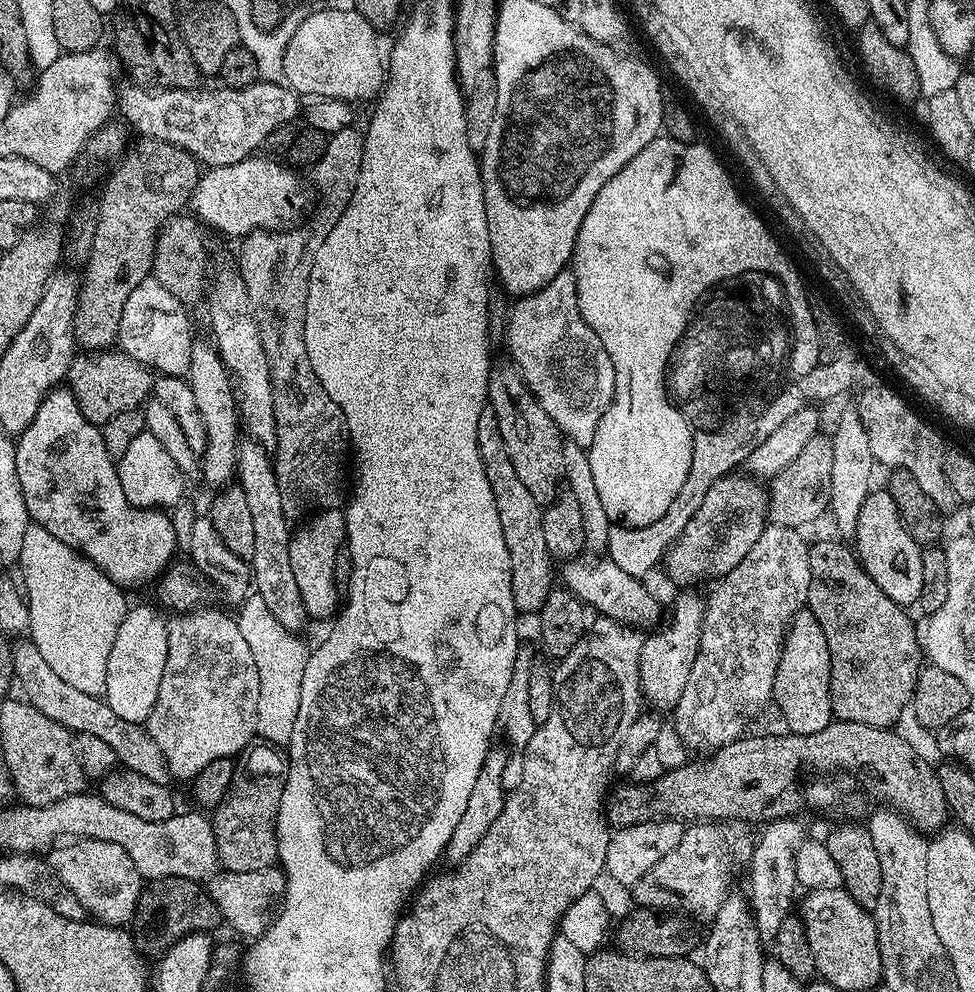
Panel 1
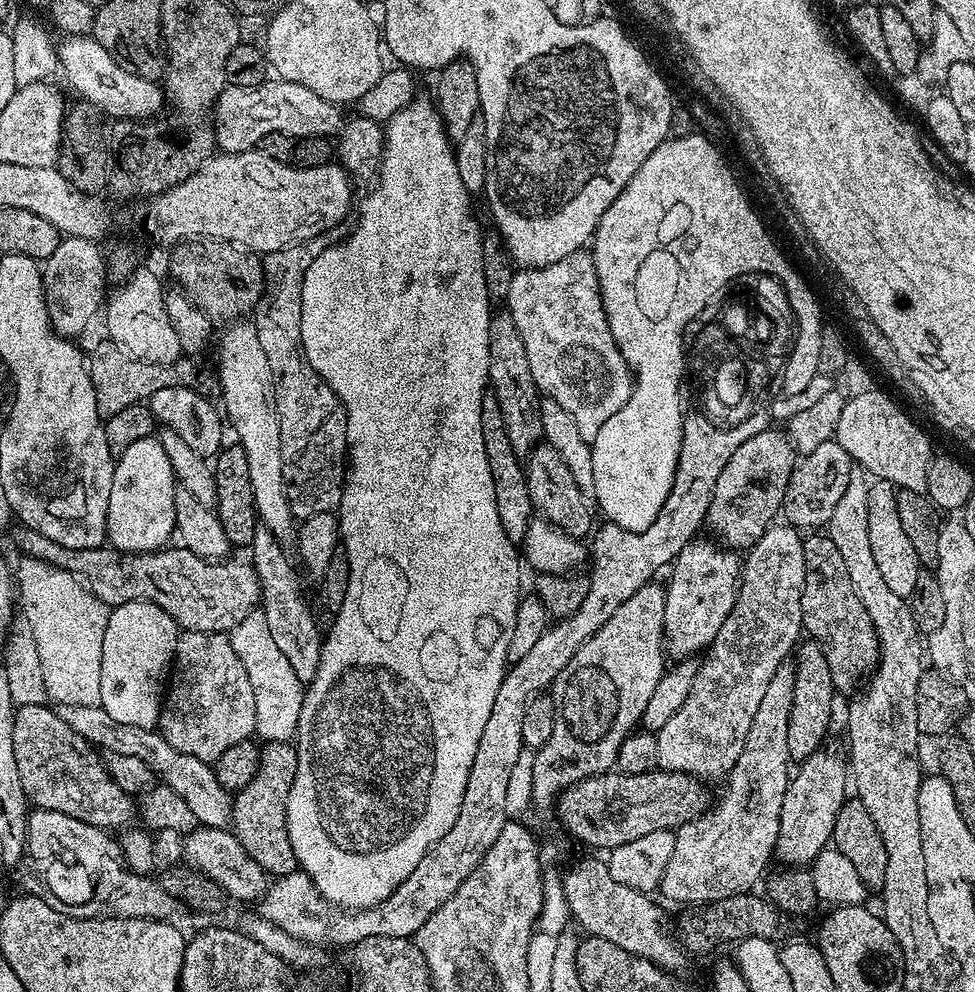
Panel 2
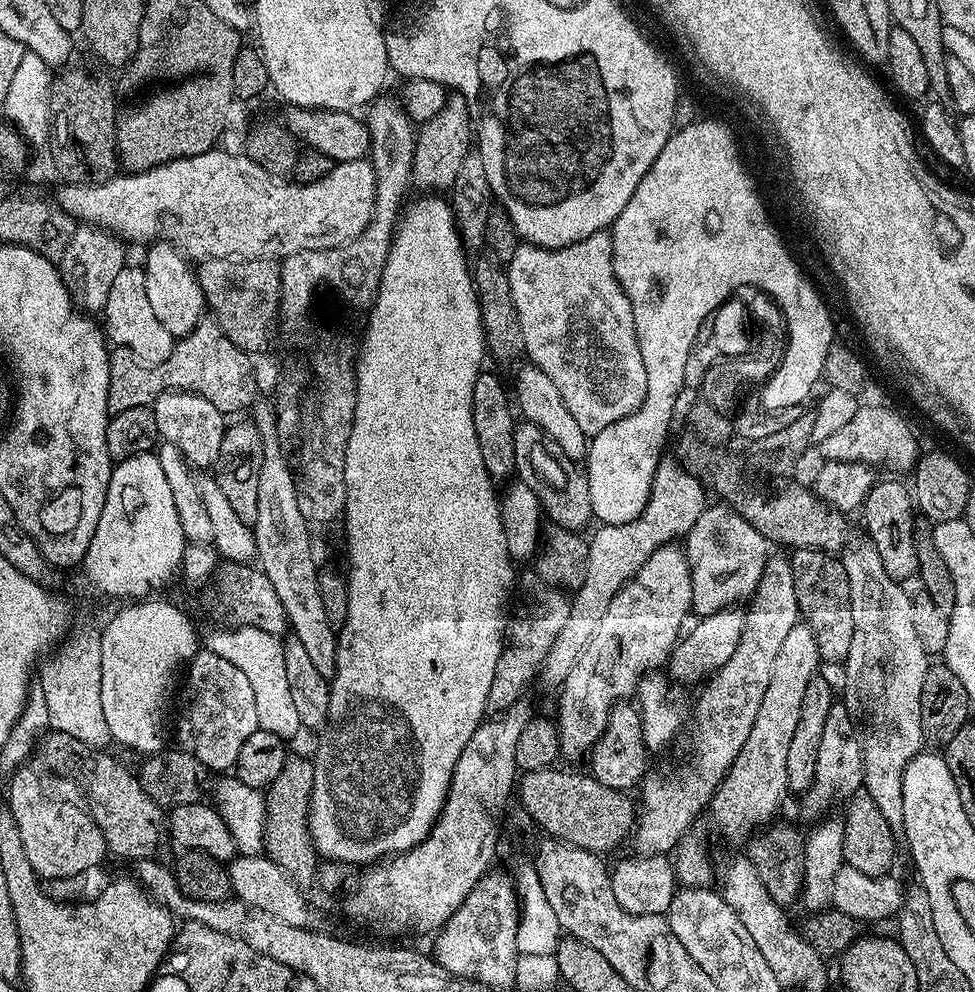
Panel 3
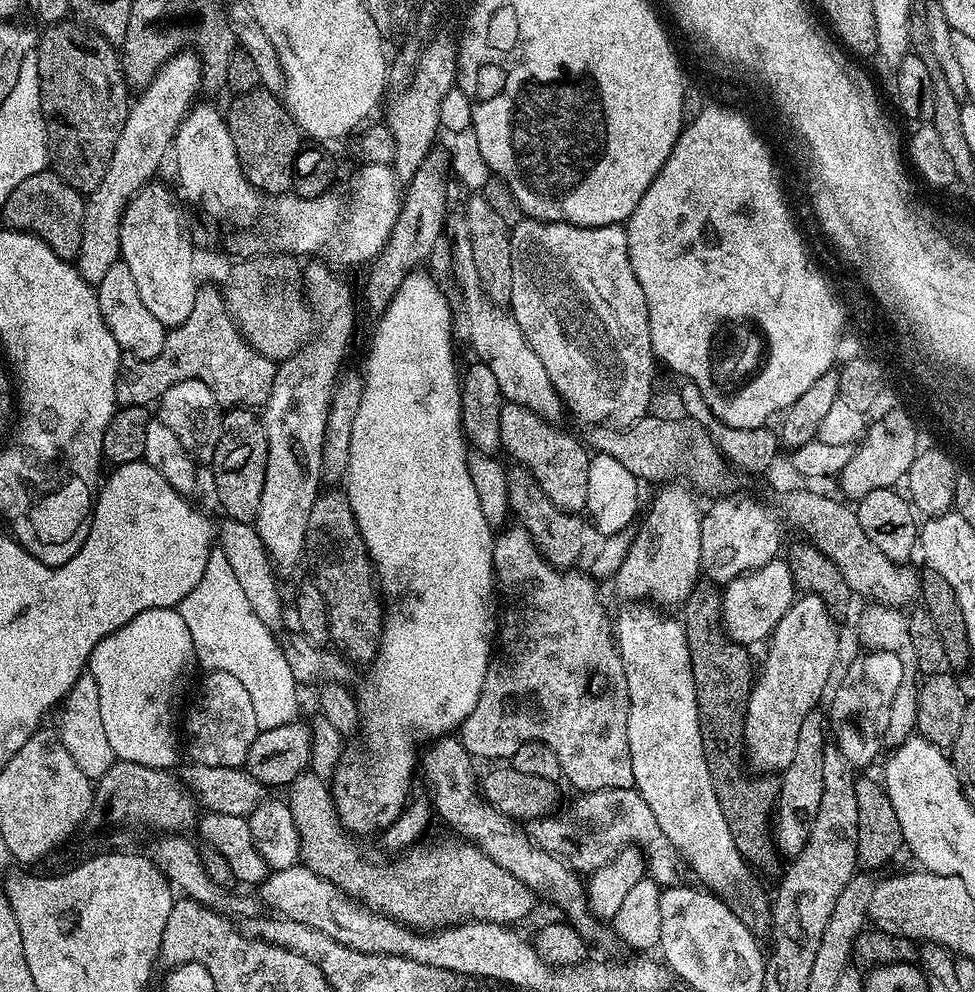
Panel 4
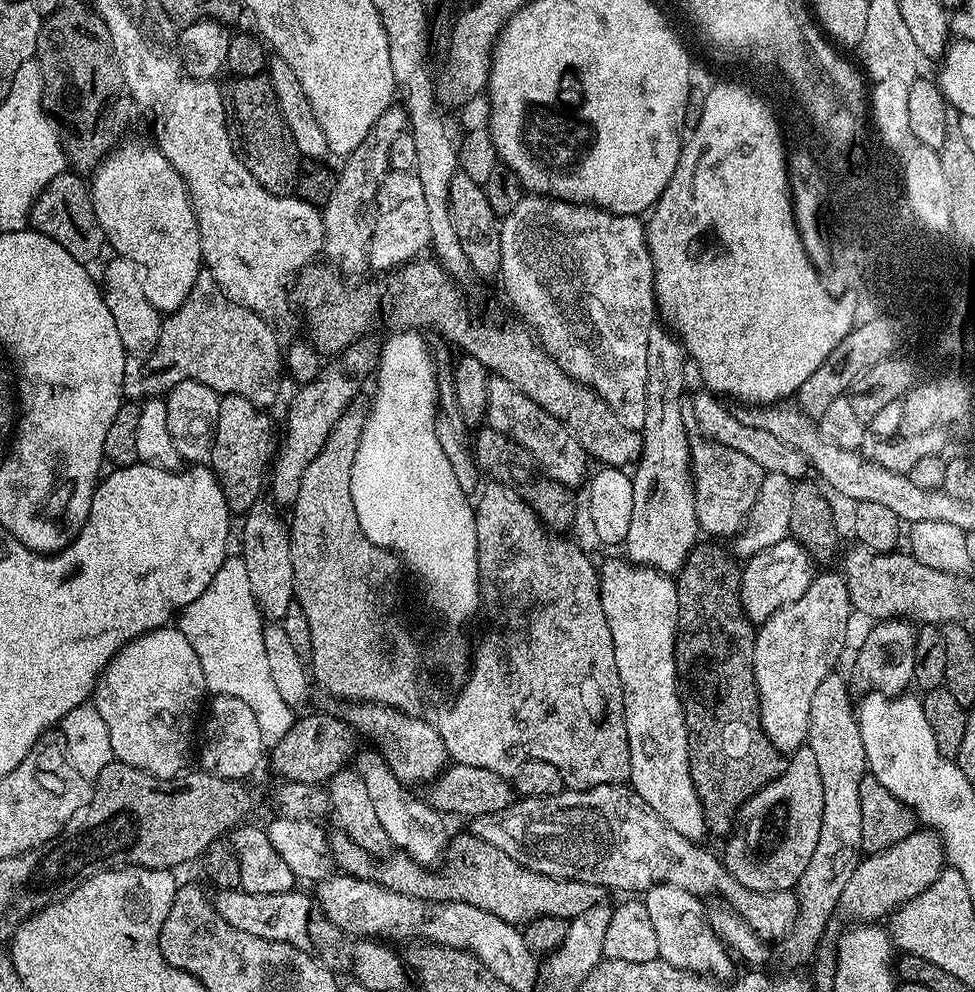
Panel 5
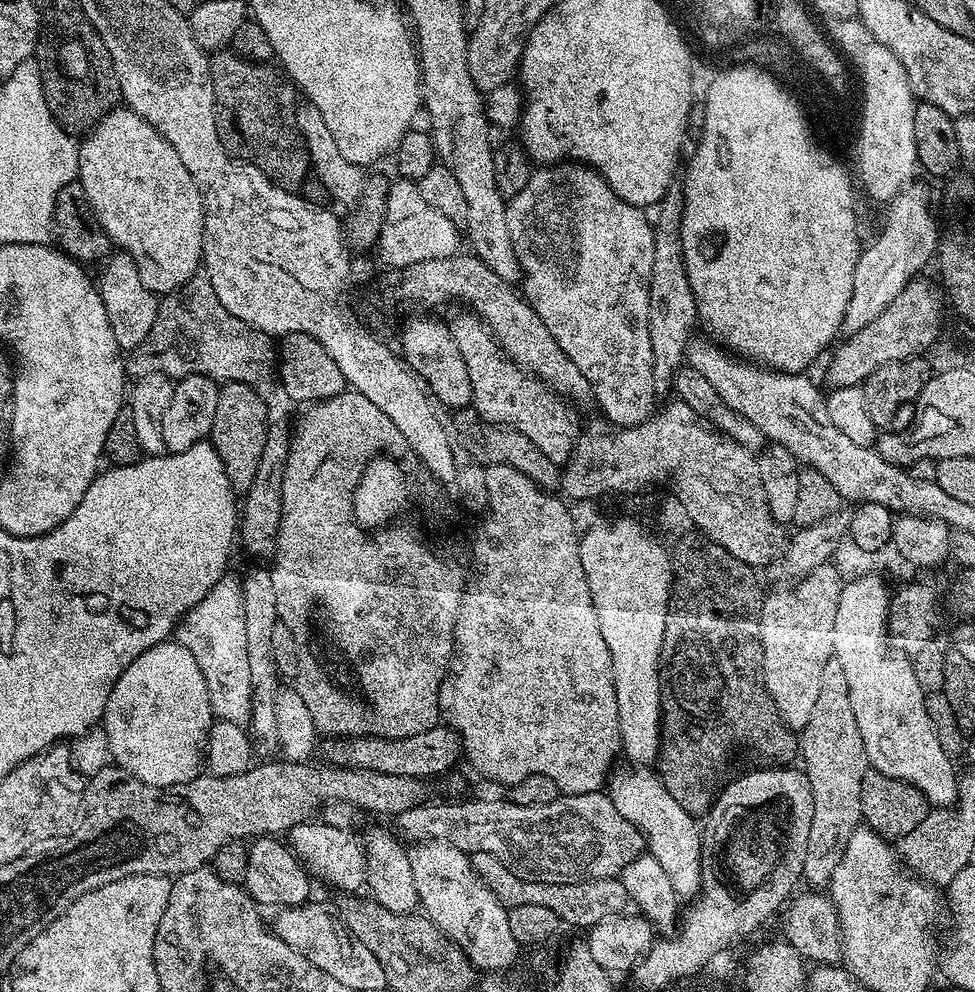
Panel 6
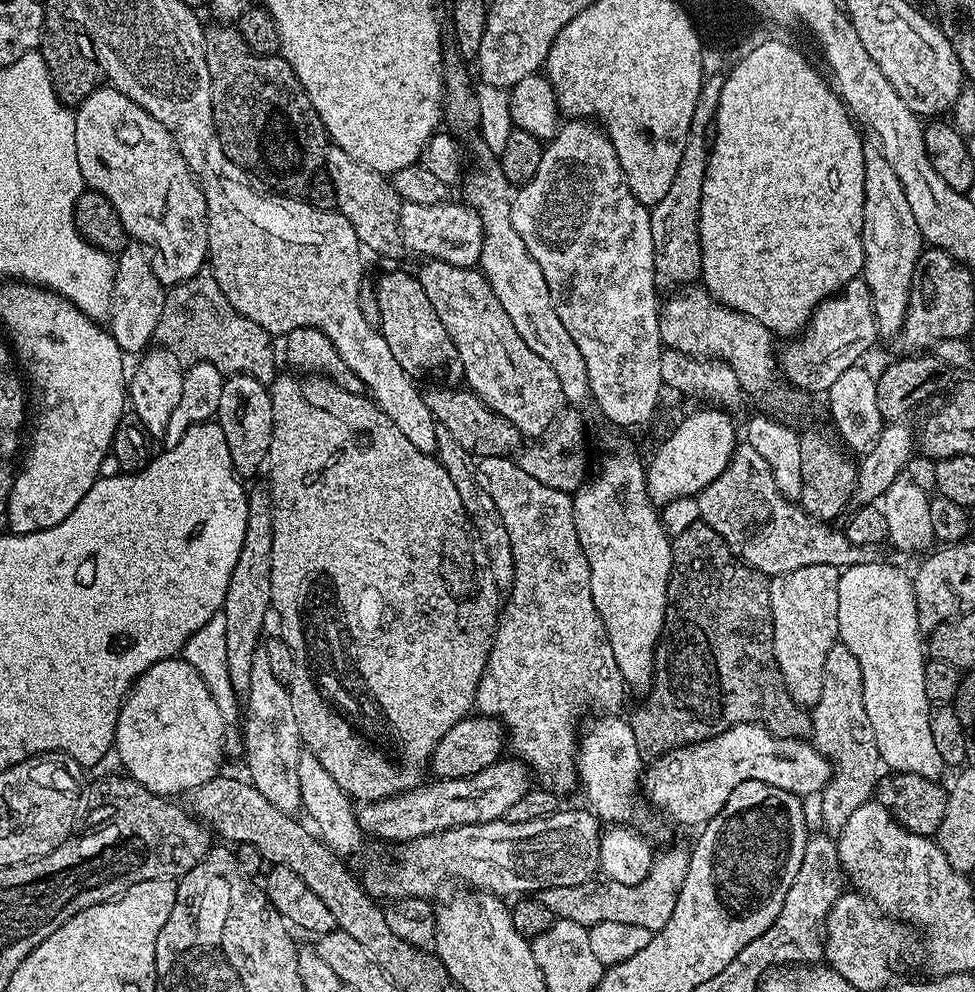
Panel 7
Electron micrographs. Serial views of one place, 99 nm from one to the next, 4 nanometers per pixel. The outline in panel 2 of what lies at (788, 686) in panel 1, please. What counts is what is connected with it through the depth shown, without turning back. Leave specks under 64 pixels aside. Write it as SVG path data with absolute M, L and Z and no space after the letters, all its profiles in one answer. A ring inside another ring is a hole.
M815 642L801 643L794 652L794 690L790 718L786 726L788 755L793 761L802 762L810 754L821 751L824 735L832 724L832 699L838 696L836 687L830 678L830 666Z

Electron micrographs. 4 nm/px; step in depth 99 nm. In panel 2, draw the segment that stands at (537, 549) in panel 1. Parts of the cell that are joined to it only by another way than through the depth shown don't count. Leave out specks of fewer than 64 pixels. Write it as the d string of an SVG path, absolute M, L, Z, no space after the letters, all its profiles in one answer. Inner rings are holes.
M486 394L482 398L482 446L486 446L486 462L490 462L490 478L494 478L494 502L498 506L498 522L506 530L513 542L523 541L528 523L534 518L534 509L525 465L510 446L510 434L506 434L506 422L498 406L495 395Z

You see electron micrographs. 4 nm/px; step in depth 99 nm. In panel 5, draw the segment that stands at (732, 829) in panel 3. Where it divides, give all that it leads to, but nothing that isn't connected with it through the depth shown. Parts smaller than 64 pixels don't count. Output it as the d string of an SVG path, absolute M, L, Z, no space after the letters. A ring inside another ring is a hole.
M839 571L813 575L810 586L798 602L782 606L765 624L759 625L754 646L754 678L760 703L760 729L770 738L772 745L785 754L805 747L810 722L810 702L814 689L822 683L829 672L837 667L840 651L848 640L848 619L854 616L854 609L848 593L848 582Z

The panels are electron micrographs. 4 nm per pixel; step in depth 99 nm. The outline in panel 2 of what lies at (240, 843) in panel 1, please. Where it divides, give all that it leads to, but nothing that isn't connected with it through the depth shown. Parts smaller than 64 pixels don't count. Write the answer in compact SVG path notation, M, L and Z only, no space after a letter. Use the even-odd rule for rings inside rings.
M265 743L260 748L260 766L254 778L240 792L235 793L232 801L231 831L238 842L242 842L246 854L250 854L250 858L254 858L254 862L258 862L258 866L262 866L262 870L272 878L285 876L298 868L286 826L286 802L297 770L295 743Z

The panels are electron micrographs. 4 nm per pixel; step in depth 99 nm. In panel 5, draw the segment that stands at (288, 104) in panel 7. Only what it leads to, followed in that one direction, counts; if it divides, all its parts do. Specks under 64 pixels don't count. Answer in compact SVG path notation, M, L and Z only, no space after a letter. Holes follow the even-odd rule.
M264 74L237 76L229 81L222 88L224 113L236 155L267 192L275 196L293 195L296 179L300 177L302 157L298 146L294 146L294 134L290 134L290 126L286 126L282 118L282 110L278 110L274 86Z

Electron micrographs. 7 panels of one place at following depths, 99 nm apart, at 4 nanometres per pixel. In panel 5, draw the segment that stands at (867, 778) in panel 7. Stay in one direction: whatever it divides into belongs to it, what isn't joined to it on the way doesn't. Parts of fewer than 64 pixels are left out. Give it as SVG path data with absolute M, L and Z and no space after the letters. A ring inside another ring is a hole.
M833 670L826 678L822 678L822 683L814 689L814 698L810 702L810 722L808 723L806 746L810 750L814 750L814 758L818 758L818 774L822 774L822 834L818 834L818 846L814 846L810 866L806 866L802 878L794 889L796 901L800 907L796 912L796 921L779 945L780 952L788 964L806 963L805 965L807 965L817 955L817 953L815 954L816 943L823 938L824 927L827 926L832 912L834 916L837 911L842 890L846 886L846 882L850 882L850 874L854 874L856 865L862 859L860 846L862 801L858 799L858 785L862 783L862 778L866 775L866 750L862 746L860 721L854 709L854 700L852 704L852 698L848 694L848 684L838 673L839 671Z

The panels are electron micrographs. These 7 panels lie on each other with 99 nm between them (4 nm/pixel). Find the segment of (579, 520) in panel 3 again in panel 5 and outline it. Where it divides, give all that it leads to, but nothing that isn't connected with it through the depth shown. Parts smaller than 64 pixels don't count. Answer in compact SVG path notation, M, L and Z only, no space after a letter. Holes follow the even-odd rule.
M492 376L486 390L486 406L488 407L487 427L514 438L518 446L522 446L531 454L536 467L551 480L570 490L576 490L580 483L581 487L589 479L590 457L586 454L586 450L582 450L578 438L574 438L574 434L570 434L568 427L558 422L554 414L546 414L546 410L542 410L538 402L526 398L526 394L518 390L518 386L506 382L506 378L501 376Z

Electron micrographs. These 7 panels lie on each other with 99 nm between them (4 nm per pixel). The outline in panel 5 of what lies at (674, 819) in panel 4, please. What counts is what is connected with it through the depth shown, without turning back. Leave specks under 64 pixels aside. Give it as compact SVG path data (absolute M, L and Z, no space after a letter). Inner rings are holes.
M627 558L621 560L608 560L598 568L600 578L600 601L602 602L602 614L606 614L606 626L610 626L610 638L614 638L614 662L618 662L618 674L620 685L624 691L622 703L624 705L624 725L626 726L626 738L630 746L630 774L628 780L633 792L644 799L646 806L654 810L663 820L678 834L693 842L700 842L706 836L704 823L704 811L700 805L698 794L694 790L694 782L690 778L690 766L688 765L688 731L686 730L686 718L680 701L680 685L676 679L676 627L678 626L678 590L675 579L667 572L660 572L657 568L650 568L643 564L634 564Z

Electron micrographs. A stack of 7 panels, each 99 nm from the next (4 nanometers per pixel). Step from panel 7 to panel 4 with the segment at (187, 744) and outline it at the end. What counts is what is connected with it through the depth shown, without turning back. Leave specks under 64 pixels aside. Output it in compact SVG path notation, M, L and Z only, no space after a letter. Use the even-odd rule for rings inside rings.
M176 608L142 610L142 614L130 618L126 626L104 636L102 642L94 646L86 668L94 682L98 682L98 710L102 714L102 727L106 730L113 757L151 768L171 769L176 755L182 752L184 691L192 675L198 672L194 642L186 622L182 622L180 611Z

